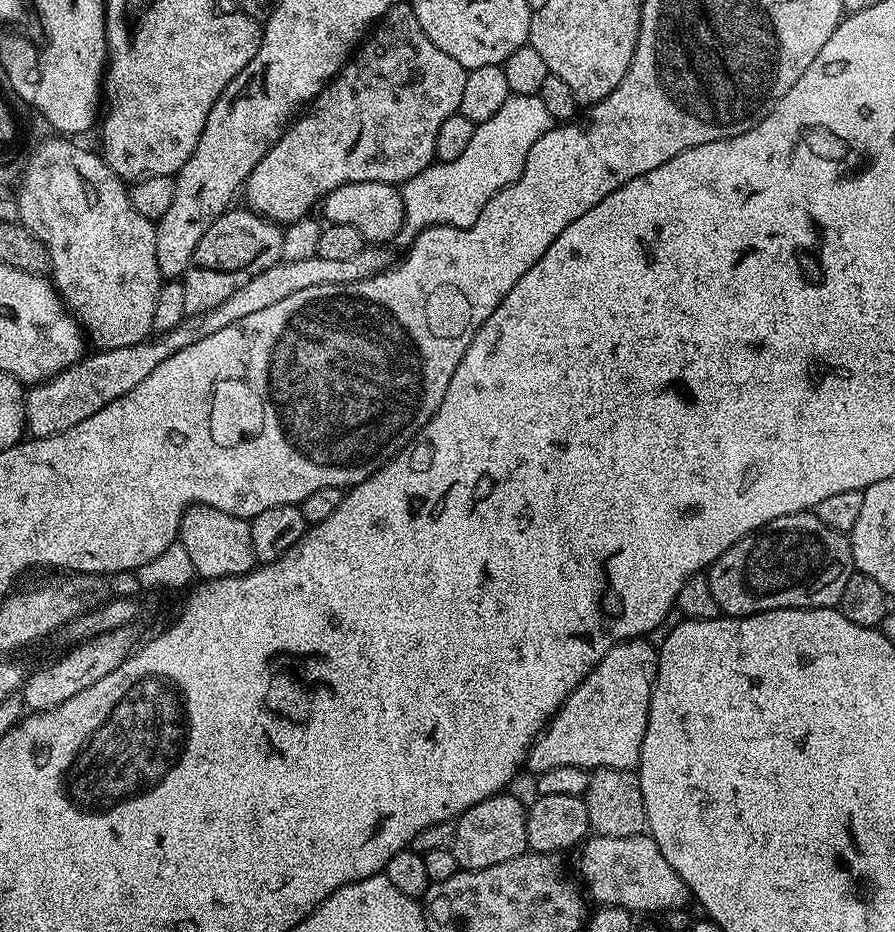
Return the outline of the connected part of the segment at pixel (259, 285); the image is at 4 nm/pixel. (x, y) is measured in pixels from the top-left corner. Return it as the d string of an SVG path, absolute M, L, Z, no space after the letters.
M365 246L358 250L358 254L350 254L350 258L314 255L305 260L284 260L250 278L250 282L234 290L234 294L230 294L230 298L223 300L217 308L189 315L175 328L161 331L157 340L148 338L138 344L96 350L93 356L85 355L52 379L27 389L24 398L24 423L27 431L39 438L53 436L62 430L78 426L82 418L90 418L90 414L102 410L102 406L134 390L134 386L138 386L138 382L142 382L142 378L146 378L146 374L150 374L154 366L158 366L158 362L166 362L170 354L178 354L178 350L206 338L206 334L214 334L214 330L222 330L222 326L230 326L230 322L238 322L238 318L246 318L246 314L258 314L258 310L266 310L266 306L274 306L274 302L282 302L284 298L290 298L300 290L310 290L310 286L334 286L369 280L377 272L389 267L388 250L384 246Z

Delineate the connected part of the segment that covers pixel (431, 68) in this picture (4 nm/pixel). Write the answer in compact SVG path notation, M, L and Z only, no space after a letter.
M393 3L388 11L376 21L374 27L367 33L366 39L353 51L350 59L344 67L325 84L316 96L312 97L307 105L308 113L297 115L289 123L288 127L281 132L271 148L261 160L254 166L253 170L247 176L242 184L242 196L246 201L247 207L251 211L259 212L260 215L281 226L287 226L293 220L303 220L309 215L312 207L319 205L328 193L333 192L338 186L350 184L353 180L373 180L374 182L386 182L397 186L403 185L405 180L414 178L422 170L426 170L428 165L433 163L436 154L436 135L438 126L450 116L457 115L462 98L462 86L466 86L468 72L465 65L460 64L454 56L448 53L448 49L434 46L431 35L424 31L424 25L418 22L415 7L411 3L396 4Z

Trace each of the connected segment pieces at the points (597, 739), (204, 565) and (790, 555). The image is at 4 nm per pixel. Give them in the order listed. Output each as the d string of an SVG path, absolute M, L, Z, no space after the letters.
M644 638L625 640L623 644L615 644L601 660L596 661L595 668L570 693L567 700L560 705L556 715L548 721L544 731L529 747L526 768L529 768L532 774L539 774L567 764L585 770L598 768L632 770L639 765L642 738L646 734L646 722L652 697L654 665L658 659L657 649L651 648L648 642Z
M192 504L180 517L178 542L186 546L190 562L204 578L217 576L243 576L251 572L257 563L250 538L250 523L245 517L235 516L226 510L211 508L205 504Z
M811 511L774 518L730 545L707 569L710 594L725 617L752 616L771 608L839 605L850 575L852 550L845 533L826 526Z

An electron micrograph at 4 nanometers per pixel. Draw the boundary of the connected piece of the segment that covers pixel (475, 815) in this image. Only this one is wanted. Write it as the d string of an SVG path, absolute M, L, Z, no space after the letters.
M497 794L470 806L454 820L450 849L461 869L485 868L521 856L528 848L526 838L526 808L516 796Z

